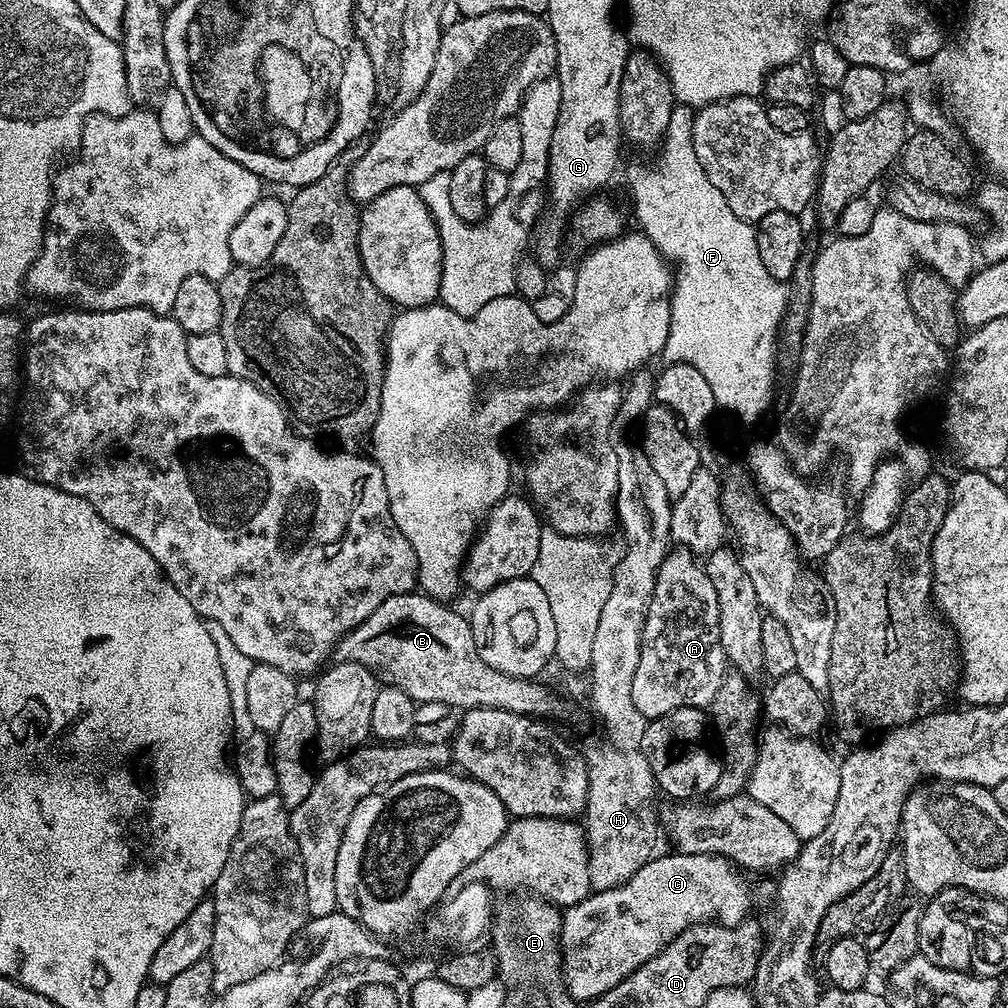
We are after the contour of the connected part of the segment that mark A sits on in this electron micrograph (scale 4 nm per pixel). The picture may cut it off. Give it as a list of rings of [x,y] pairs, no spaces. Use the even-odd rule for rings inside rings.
[[[669,551],[656,575],[654,594],[644,615],[638,670],[634,670],[634,706],[648,720],[658,720],[679,708],[707,709],[725,675],[714,582],[693,553]]]

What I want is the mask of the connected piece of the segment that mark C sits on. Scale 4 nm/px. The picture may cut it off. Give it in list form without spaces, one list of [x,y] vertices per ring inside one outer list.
[[[673,851],[671,855],[657,855],[622,886],[601,892],[593,891],[582,902],[563,909],[560,929],[562,975],[565,988],[576,1001],[591,1002],[603,992],[618,986],[618,982],[638,970],[638,966],[650,962],[650,958],[657,956],[668,943],[678,938],[678,934],[693,928],[695,924],[703,924],[705,921],[740,924],[749,915],[752,892],[728,857],[715,856],[709,852],[686,854]]]

